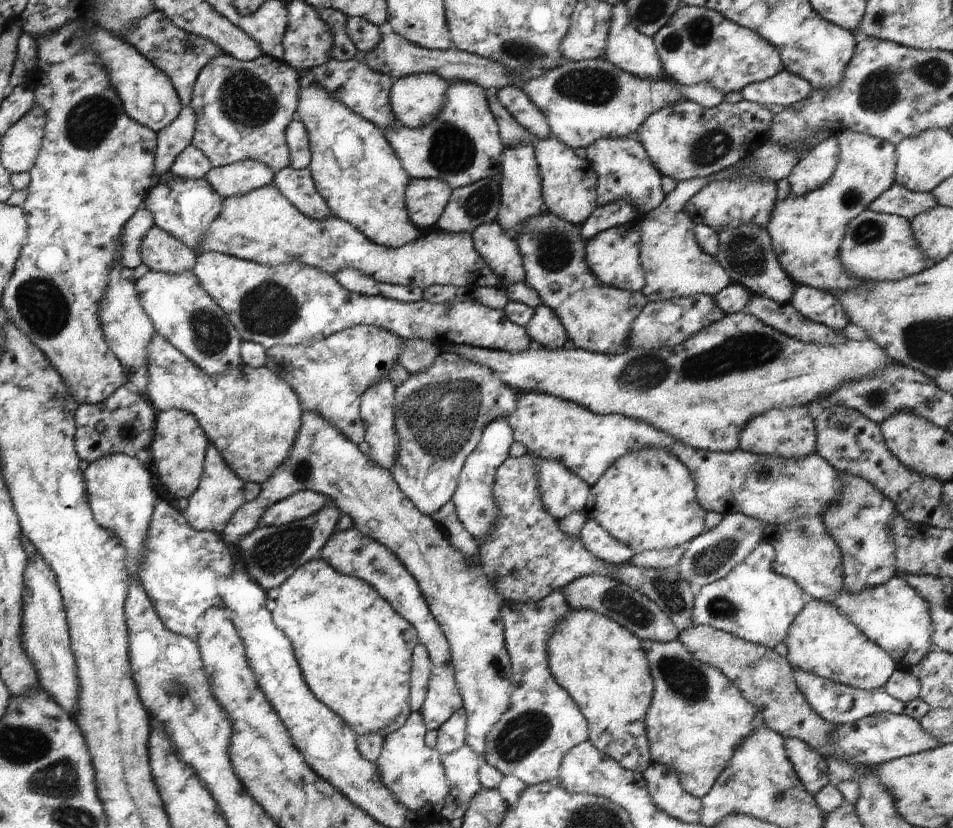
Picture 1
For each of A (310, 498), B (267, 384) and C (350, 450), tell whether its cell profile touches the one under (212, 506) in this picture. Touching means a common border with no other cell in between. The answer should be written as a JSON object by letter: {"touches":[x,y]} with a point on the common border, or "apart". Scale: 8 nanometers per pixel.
{"A":"apart","B":{"touches":[225,462]},"C":{"touches":[230,517]}}

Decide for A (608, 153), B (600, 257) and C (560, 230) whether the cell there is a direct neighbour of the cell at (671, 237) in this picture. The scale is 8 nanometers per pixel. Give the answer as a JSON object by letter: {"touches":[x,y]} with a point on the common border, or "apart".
{"A":{"touches":[655,206]},"B":{"touches":[637,255]},"C":{"touches":[643,295]}}

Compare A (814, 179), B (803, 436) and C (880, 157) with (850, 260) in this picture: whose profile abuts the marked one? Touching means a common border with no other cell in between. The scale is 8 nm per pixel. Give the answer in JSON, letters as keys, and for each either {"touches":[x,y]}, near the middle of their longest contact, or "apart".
{"A":"apart","B":"apart","C":{"touches":[839,247]}}

